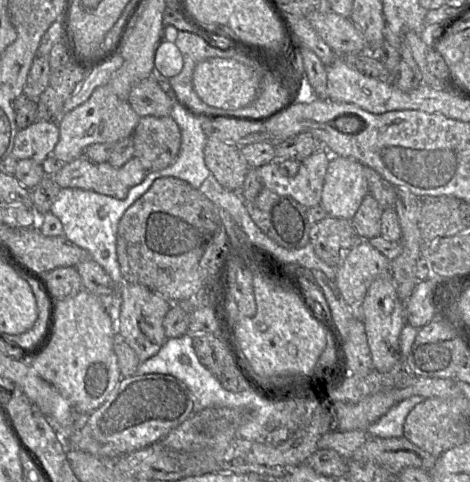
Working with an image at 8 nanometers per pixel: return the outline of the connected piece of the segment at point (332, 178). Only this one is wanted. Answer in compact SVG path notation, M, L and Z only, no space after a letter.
M332 156L326 171L320 205L327 215L351 220L356 214L363 198L369 193L368 183L363 175L364 165L355 159Z

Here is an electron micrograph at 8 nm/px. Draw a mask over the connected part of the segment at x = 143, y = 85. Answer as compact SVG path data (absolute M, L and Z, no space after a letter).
M149 77L136 83L128 96L128 103L139 117L169 116L174 101L162 90L158 81Z

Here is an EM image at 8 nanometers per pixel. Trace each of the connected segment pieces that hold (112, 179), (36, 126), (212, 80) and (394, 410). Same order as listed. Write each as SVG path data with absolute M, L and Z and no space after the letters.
M84 154L74 161L64 164L57 173L48 176L59 188L90 190L116 199L124 199L129 191L129 188L120 181L117 168L113 167L109 162L95 163Z
M36 121L18 130L12 156L16 160L31 159L42 165L59 140L59 127L54 121Z
M212 58L200 62L193 73L193 88L207 105L223 110L236 110L249 106L257 97L259 77L236 59Z
M411 396L400 401L368 427L366 430L368 436L383 439L403 437L404 422L407 415L423 400L422 396Z

